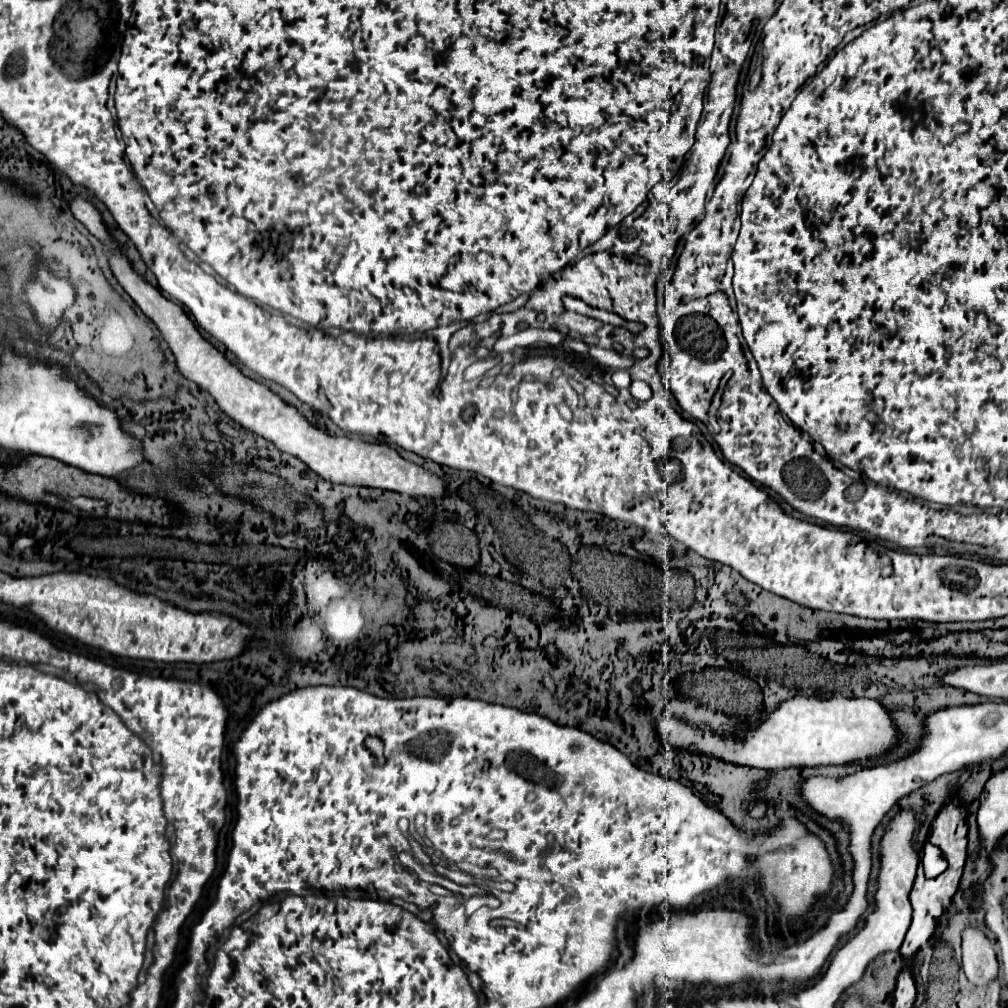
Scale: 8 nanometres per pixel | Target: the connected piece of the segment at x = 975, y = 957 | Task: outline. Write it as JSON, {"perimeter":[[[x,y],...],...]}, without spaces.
{"perimeter":[[[966,928],[962,934],[962,968],[966,978],[974,986],[988,986],[998,976],[998,960],[992,950],[990,940],[972,928]]]}

